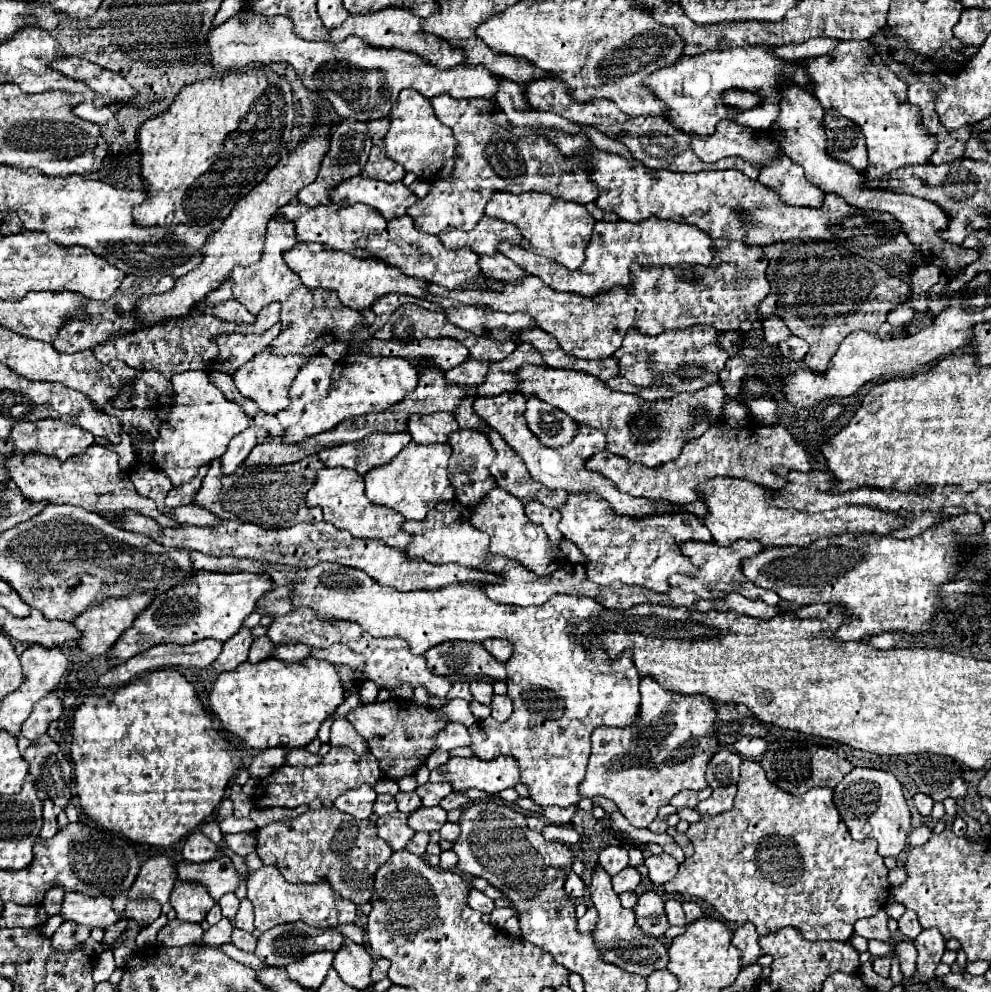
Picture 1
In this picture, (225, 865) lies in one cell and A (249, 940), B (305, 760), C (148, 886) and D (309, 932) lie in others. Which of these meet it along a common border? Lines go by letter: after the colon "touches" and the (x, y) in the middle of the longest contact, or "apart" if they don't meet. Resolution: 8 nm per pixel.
A: apart
B: apart
C: touches (176, 869)
D: apart

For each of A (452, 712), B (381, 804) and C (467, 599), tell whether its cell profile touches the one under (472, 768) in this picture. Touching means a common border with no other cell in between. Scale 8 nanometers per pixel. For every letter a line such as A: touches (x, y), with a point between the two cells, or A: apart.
A: apart
B: apart
C: touches (503, 754)

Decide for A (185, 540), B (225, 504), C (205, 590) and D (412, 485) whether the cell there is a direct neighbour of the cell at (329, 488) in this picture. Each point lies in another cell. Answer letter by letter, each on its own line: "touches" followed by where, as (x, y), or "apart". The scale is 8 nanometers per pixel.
A: touches (362, 537)
B: touches (310, 490)
C: apart
D: touches (380, 504)

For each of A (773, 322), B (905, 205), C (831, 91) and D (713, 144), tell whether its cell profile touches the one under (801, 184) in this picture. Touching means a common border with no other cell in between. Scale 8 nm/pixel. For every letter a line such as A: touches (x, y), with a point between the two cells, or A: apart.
A: apart
B: touches (804, 174)
C: apart
D: touches (771, 163)

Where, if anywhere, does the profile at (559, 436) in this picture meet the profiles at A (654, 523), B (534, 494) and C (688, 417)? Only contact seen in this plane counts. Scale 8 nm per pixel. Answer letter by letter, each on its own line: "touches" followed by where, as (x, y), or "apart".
A: apart
B: apart
C: touches (555, 406)

